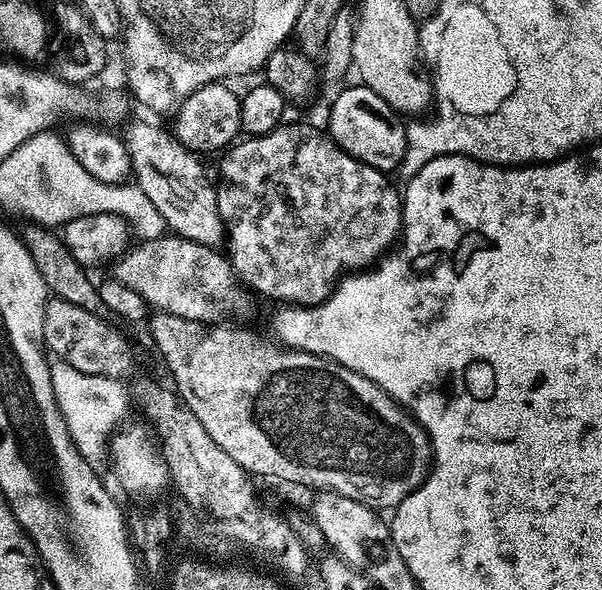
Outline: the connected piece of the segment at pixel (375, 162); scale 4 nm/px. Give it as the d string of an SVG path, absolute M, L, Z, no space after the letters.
M359 82L353 84L353 88L339 89L341 92L328 112L327 131L343 152L349 152L363 164L374 166L380 172L395 173L404 161L404 151L408 145L405 121L400 121L403 120L401 113L374 94L374 90L365 88Z

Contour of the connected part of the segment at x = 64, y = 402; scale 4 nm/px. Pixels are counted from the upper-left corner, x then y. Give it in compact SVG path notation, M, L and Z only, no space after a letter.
M53 359L48 365L50 382L54 386L54 398L60 407L60 413L68 427L74 446L84 456L89 464L99 465L99 460L105 459L110 446L108 431L115 426L116 420L124 416L128 408L128 392L124 389L125 381L114 377L95 376L76 370L70 363Z

